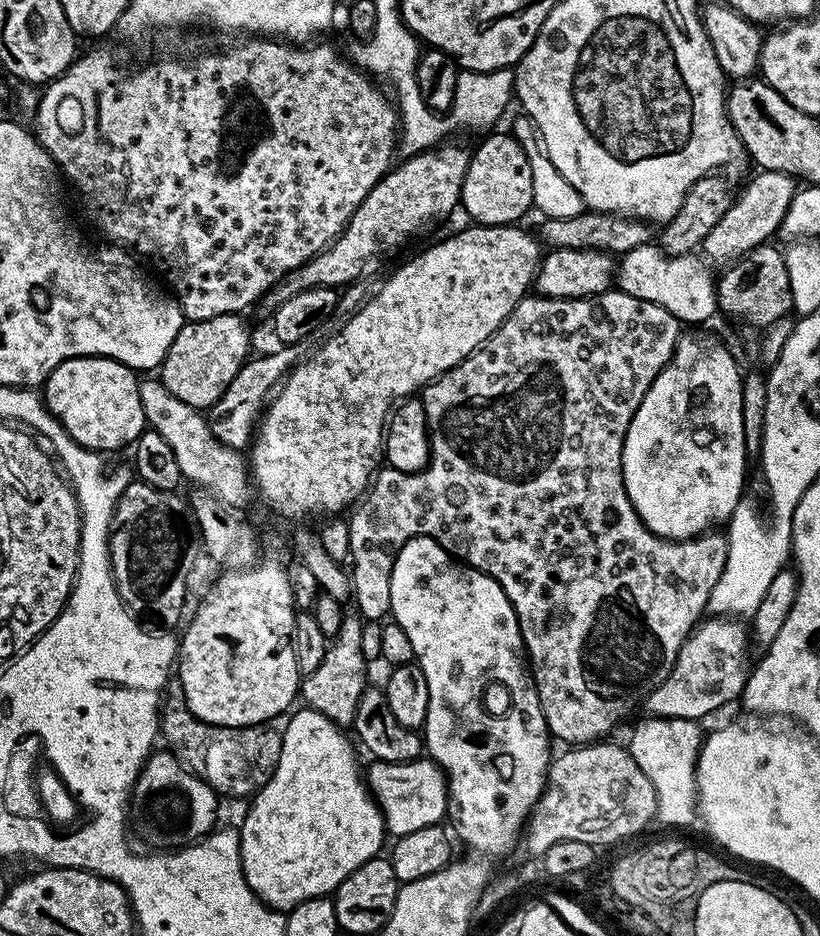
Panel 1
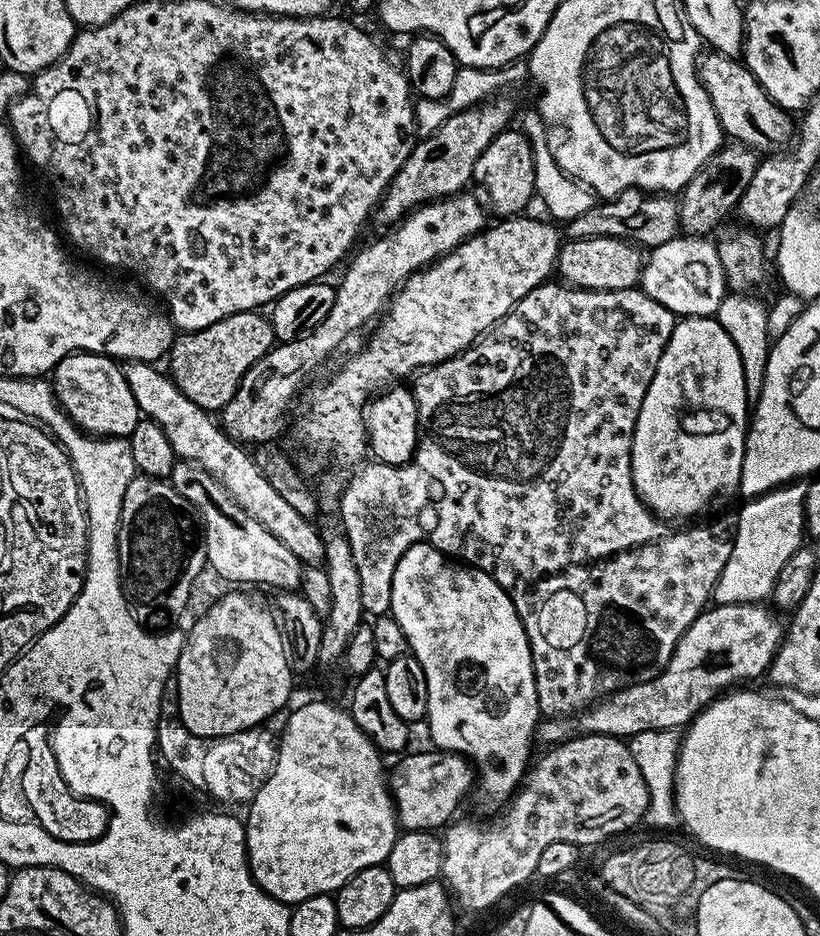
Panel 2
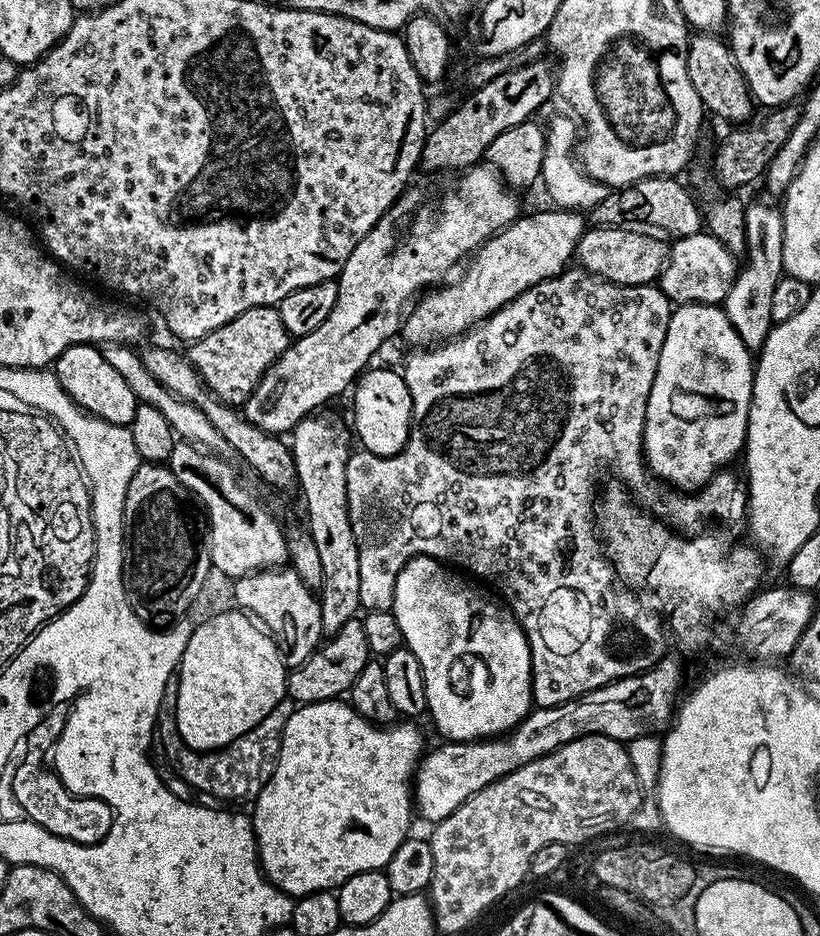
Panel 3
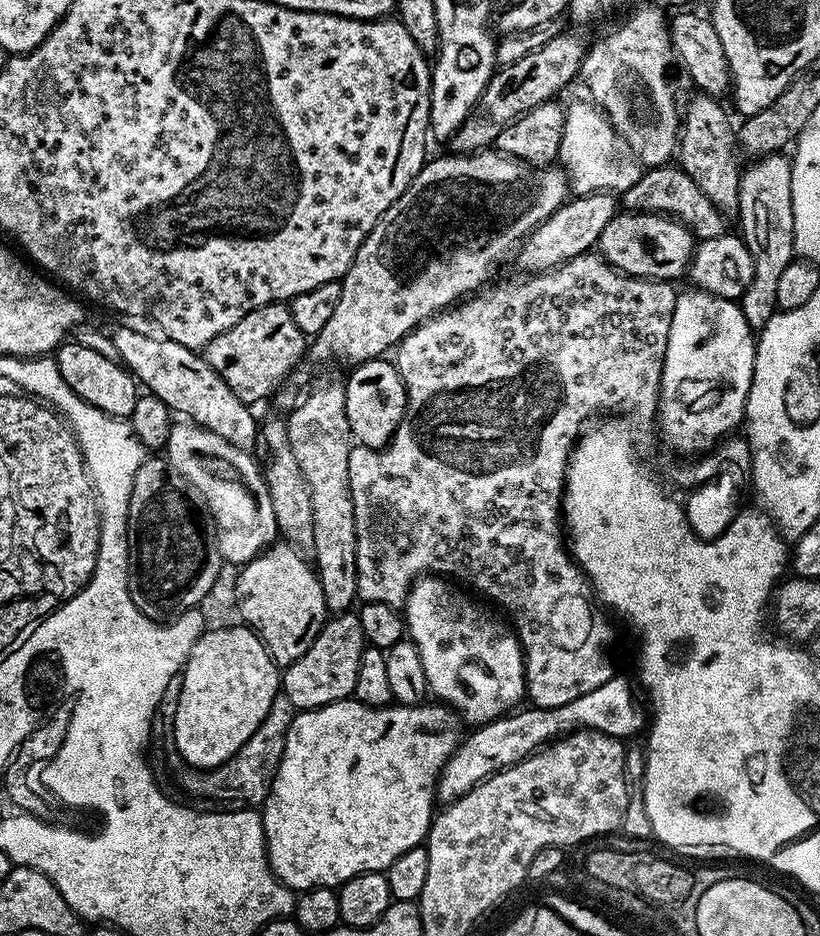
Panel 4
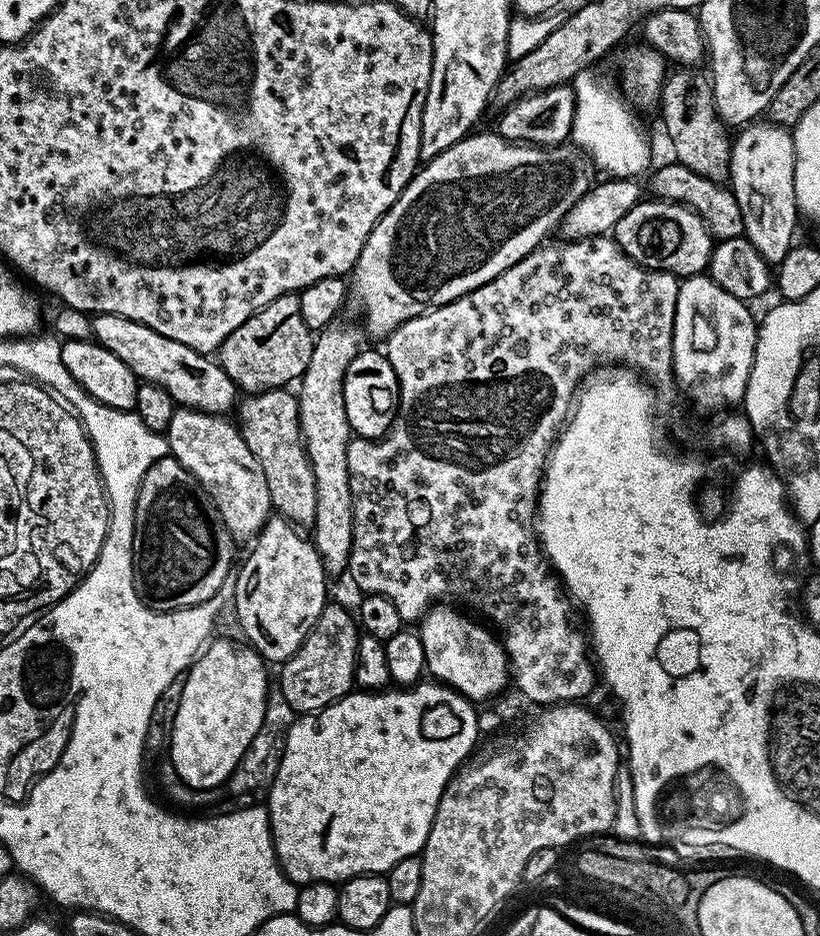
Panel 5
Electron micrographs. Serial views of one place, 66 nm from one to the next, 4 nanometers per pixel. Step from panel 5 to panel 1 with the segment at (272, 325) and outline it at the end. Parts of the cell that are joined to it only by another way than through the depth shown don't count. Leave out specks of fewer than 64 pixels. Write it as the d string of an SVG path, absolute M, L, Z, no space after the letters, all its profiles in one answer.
M222 314L218 318L189 320L178 330L178 338L170 342L158 369L158 379L166 390L197 410L207 410L222 398L226 386L234 382L234 374L249 359L248 328L240 314Z

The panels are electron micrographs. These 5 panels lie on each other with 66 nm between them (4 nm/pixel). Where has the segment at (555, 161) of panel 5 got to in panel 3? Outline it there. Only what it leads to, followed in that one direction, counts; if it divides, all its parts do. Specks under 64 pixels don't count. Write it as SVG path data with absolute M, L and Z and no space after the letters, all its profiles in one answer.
M473 166L455 174L432 178L429 184L409 187L397 198L396 203L384 213L374 227L354 246L346 266L336 280L338 302L330 310L326 322L310 334L295 337L288 349L262 374L248 400L242 405L245 419L259 430L273 434L291 433L293 426L323 409L327 400L347 393L360 373L373 363L372 355L402 328L406 309L418 294L445 283L448 271L456 263L467 261L484 241L508 228L521 215L520 200L515 191L504 183L499 172L488 166Z

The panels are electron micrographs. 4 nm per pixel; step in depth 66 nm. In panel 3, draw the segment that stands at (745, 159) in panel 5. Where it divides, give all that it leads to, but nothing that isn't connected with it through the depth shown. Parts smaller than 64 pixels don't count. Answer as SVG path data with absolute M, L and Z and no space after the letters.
M749 203L744 209L746 214L746 257L748 261L743 261L742 267L737 271L736 280L730 286L730 294L726 294L723 302L726 318L730 318L730 326L738 330L738 338L750 350L759 350L764 347L766 338L770 334L773 322L770 318L770 309L772 296L774 295L774 286L778 286L780 277L785 275L784 263L782 262L782 246L784 245L784 218L779 207L771 208L768 204Z

